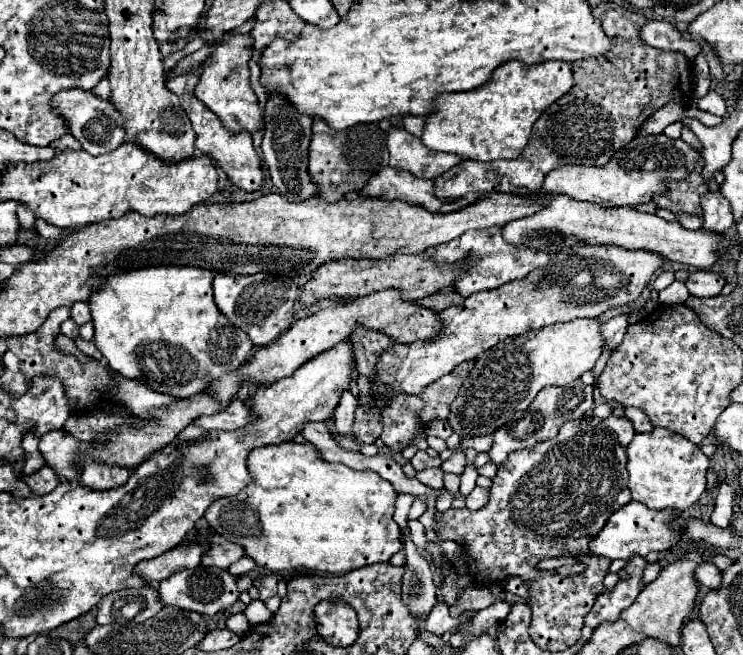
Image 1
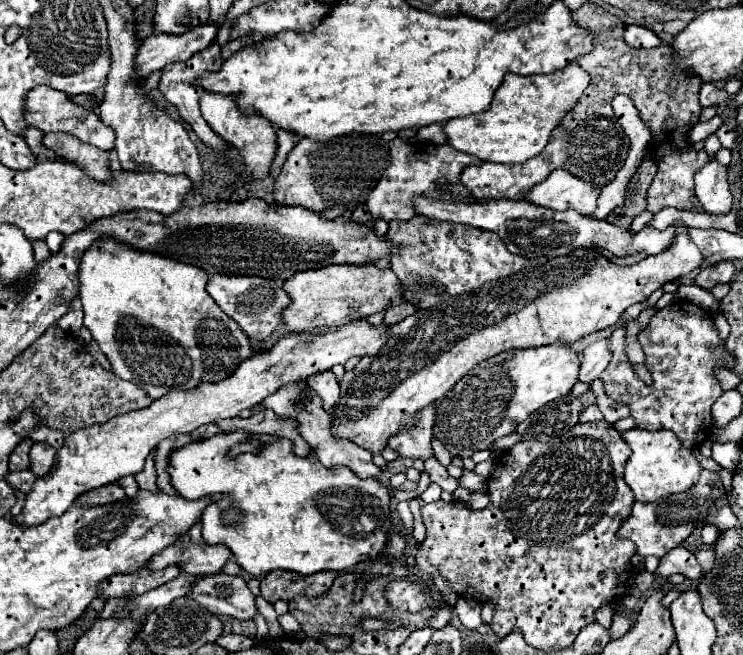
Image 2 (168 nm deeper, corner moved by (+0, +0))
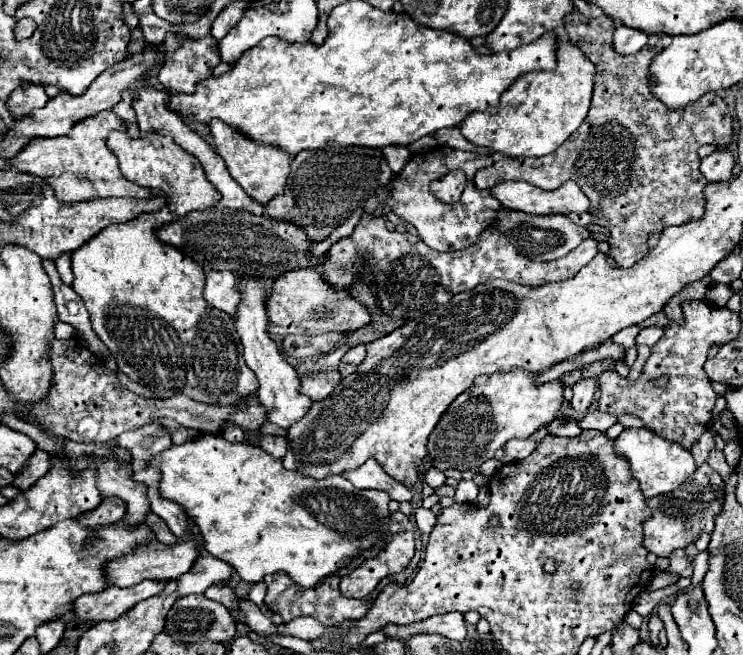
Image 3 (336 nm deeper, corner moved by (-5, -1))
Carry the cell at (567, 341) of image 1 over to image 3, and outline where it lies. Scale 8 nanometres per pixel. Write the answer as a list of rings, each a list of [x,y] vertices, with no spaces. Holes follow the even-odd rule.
[[[516,369],[512,373],[476,377],[474,385],[456,401],[452,401],[448,413],[440,417],[436,429],[430,433],[430,465],[438,471],[476,471],[484,461],[492,459],[494,453],[502,449],[510,439],[526,439],[540,427],[550,425],[564,401],[564,385],[562,381],[552,381],[538,387],[534,385],[534,377],[534,373],[522,369]]]

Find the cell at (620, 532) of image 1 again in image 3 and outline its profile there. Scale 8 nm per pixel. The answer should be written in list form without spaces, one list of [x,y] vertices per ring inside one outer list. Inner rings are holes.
[[[704,463],[692,473],[692,477],[688,477],[688,481],[684,481],[684,485],[672,493],[648,499],[648,507],[652,509],[654,517],[644,523],[644,547],[658,557],[668,557],[674,549],[686,547],[688,543],[696,541],[700,533],[710,533],[714,529],[714,517],[722,511],[722,503],[724,481],[710,465]]]

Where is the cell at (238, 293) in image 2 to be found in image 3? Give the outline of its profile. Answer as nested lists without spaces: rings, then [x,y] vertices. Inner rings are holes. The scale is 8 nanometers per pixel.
[[[210,271],[206,275],[206,285],[204,285],[204,299],[208,305],[222,309],[228,315],[236,313],[236,307],[240,303],[240,293],[236,289],[236,275],[234,273],[220,273],[220,271]]]

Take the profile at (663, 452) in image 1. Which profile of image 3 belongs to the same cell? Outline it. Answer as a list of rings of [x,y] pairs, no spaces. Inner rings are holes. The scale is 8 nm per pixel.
[[[624,429],[614,439],[614,453],[628,461],[630,473],[640,483],[640,491],[646,499],[674,491],[696,471],[696,463],[688,449],[676,441],[662,439],[648,429]]]

